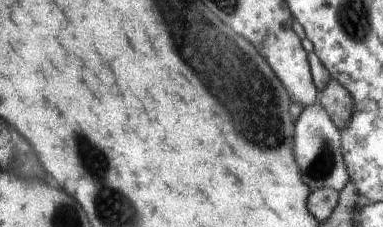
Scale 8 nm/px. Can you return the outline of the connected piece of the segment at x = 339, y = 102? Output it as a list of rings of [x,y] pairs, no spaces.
[[[331,79],[327,88],[321,92],[320,102],[339,130],[343,130],[351,116],[355,114],[353,98],[335,79]]]

